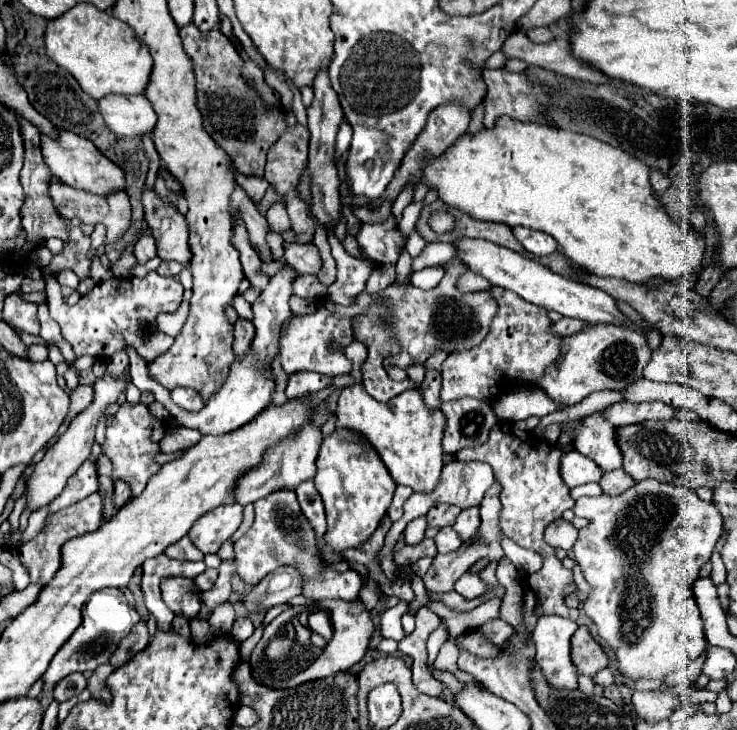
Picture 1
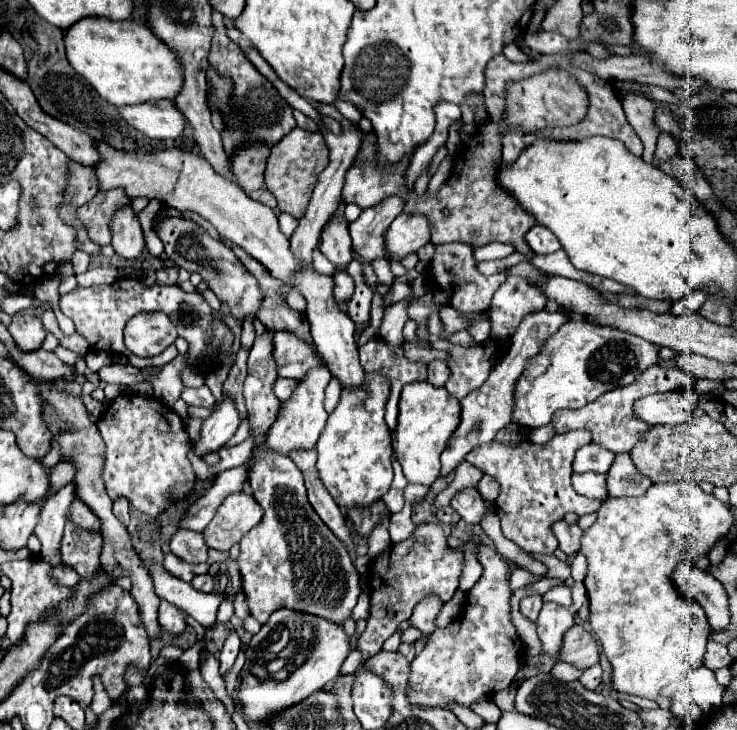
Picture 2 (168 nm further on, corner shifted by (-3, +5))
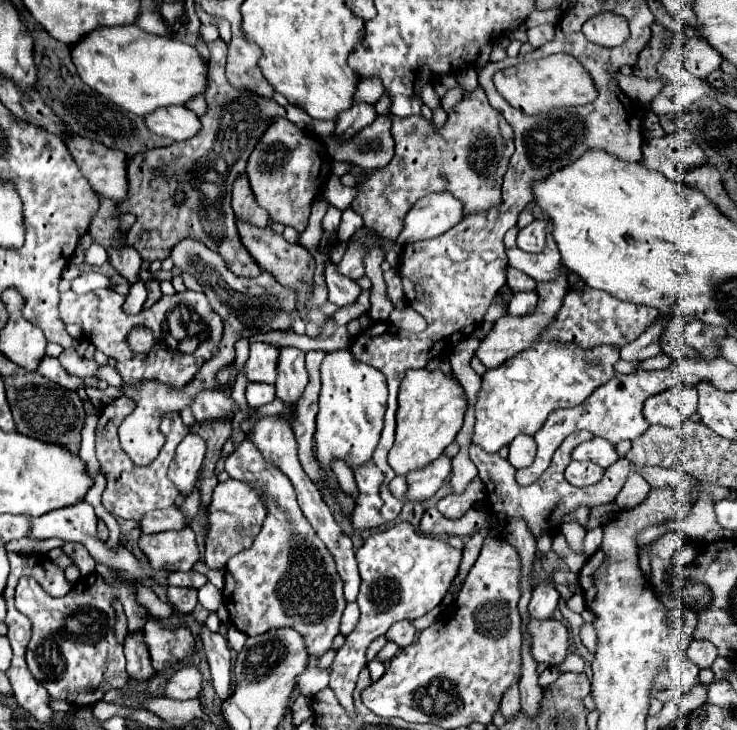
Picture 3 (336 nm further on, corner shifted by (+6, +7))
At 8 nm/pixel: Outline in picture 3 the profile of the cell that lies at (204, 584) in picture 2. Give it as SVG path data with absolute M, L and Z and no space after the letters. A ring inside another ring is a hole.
M168 587L166 589L166 597L168 597L168 603L174 607L174 611L178 613L192 613L194 607L196 607L196 593L194 589L178 589L178 587Z

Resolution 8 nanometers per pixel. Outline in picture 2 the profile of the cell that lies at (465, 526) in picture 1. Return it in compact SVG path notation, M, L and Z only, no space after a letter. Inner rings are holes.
M473 537L471 541L475 543L477 559L483 565L483 575L467 595L463 619L455 619L445 629L435 629L423 651L411 661L407 693L413 705L447 707L449 701L457 701L469 707L479 697L491 697L493 693L509 687L519 671L521 641L509 619L509 565L481 539Z

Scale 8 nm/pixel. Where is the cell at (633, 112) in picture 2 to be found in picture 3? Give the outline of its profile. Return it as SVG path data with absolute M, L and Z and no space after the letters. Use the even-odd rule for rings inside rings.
M680 129L661 138L652 138L642 144L643 164L660 171L672 181L682 181L686 169L698 167L706 161L694 133Z

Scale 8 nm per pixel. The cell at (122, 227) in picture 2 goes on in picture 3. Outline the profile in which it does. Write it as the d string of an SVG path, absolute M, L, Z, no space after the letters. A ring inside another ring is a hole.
M126 247L126 249L110 249L108 251L110 257L110 265L128 281L128 285L134 285L138 281L138 271L142 265L142 259L138 257L138 253L134 253L134 249Z

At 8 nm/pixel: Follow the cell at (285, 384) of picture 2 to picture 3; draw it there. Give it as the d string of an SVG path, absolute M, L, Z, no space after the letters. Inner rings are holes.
M248 383L246 385L246 401L252 409L274 401L274 397L276 397L274 385L258 385L258 383Z

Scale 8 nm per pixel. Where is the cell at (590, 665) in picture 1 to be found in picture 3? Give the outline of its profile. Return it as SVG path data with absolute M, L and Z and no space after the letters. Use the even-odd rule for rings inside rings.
M534 619L526 623L526 633L530 637L530 653L534 661L546 663L550 667L564 661L570 649L570 635L564 623L556 619Z

